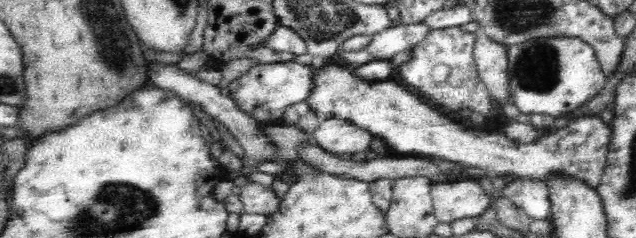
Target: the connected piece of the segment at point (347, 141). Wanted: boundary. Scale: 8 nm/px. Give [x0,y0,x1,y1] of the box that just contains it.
[313,118,372,155]

